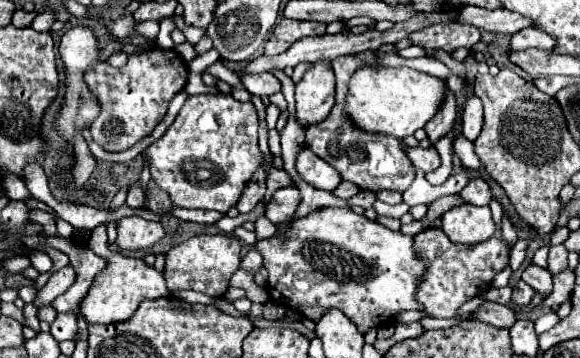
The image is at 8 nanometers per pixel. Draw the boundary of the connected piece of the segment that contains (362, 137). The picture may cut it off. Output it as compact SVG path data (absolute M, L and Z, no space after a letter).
M347 54L347 56L333 60L333 70L337 76L337 96L335 96L337 102L335 102L331 114L323 122L319 122L315 126L307 126L305 146L311 152L315 152L319 158L323 158L327 164L331 164L341 174L343 180L353 182L361 190L405 192L415 178L415 168L413 168L411 160L405 156L405 150L401 148L403 146L401 140L387 136L387 134L369 134L369 132L357 128L355 122L345 112L345 96L347 96L349 78L361 66L365 66L365 62L359 60L355 54Z

